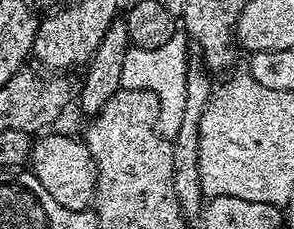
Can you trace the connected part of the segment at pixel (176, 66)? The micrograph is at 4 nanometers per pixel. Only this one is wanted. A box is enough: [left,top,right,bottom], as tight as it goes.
[122,31,190,139]

